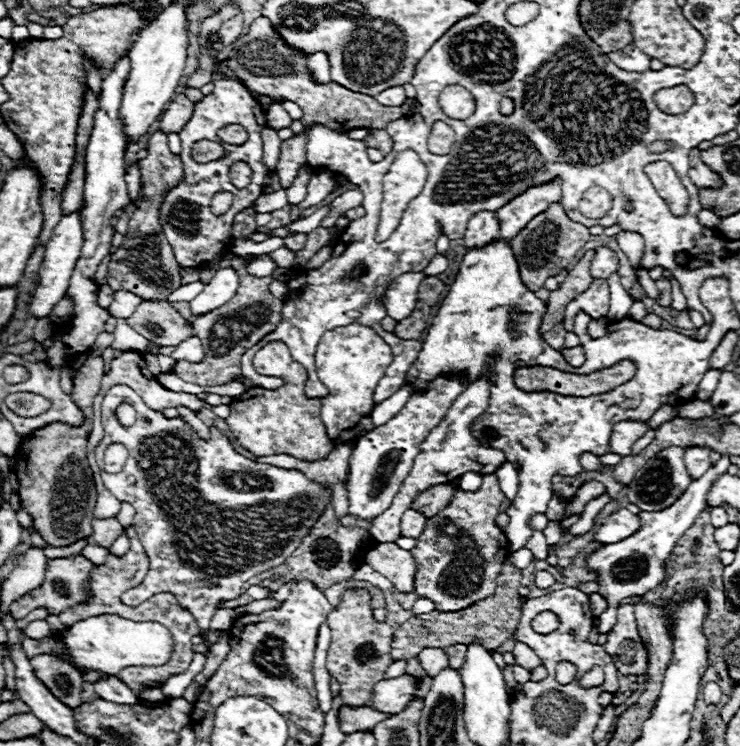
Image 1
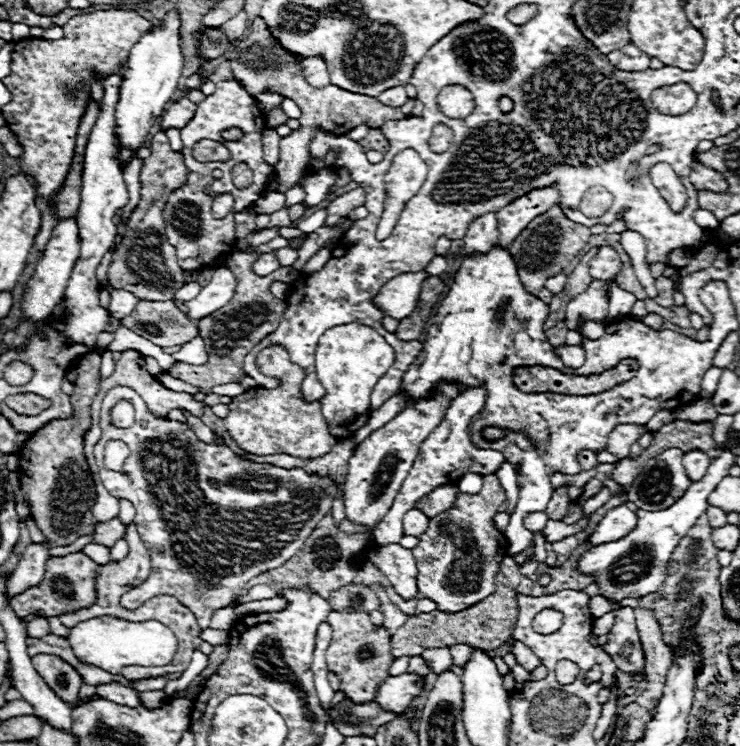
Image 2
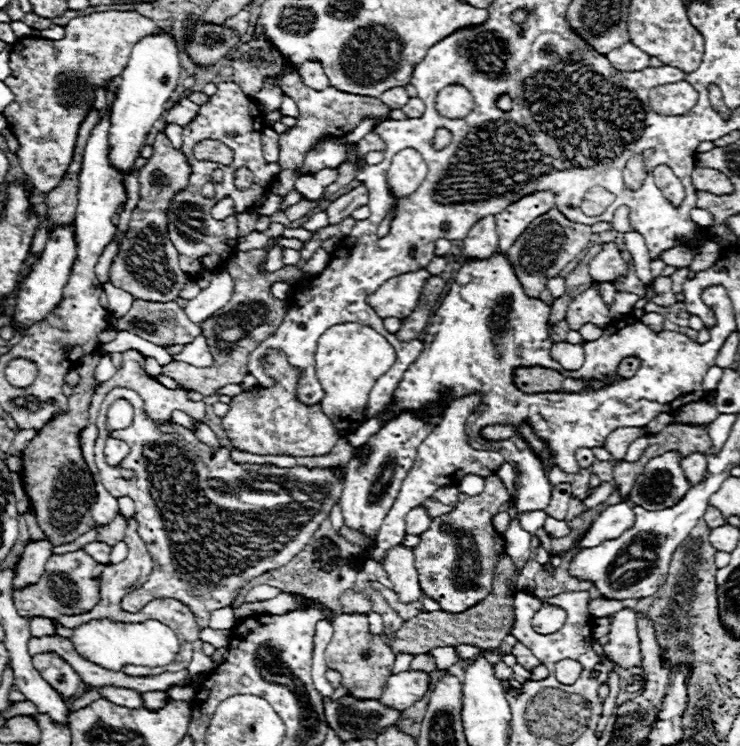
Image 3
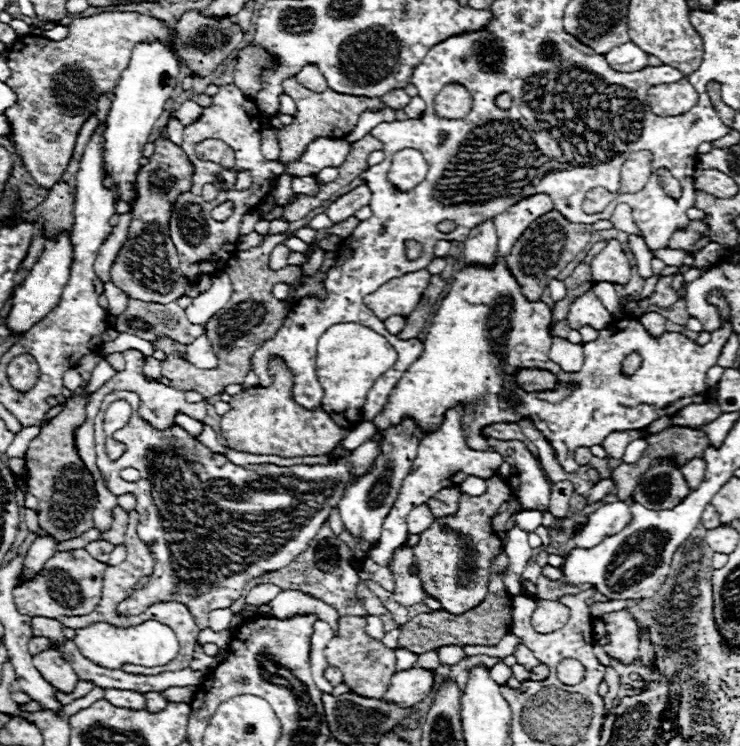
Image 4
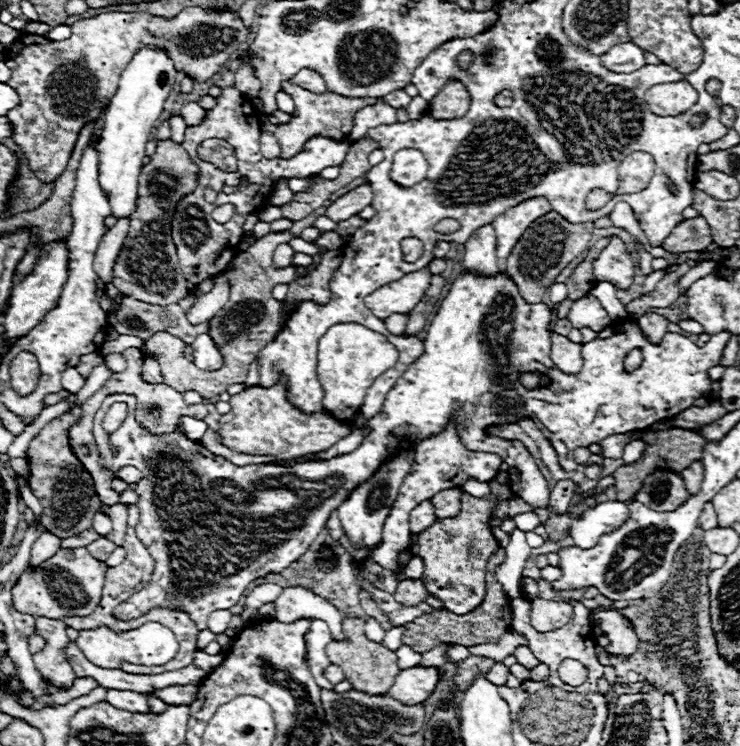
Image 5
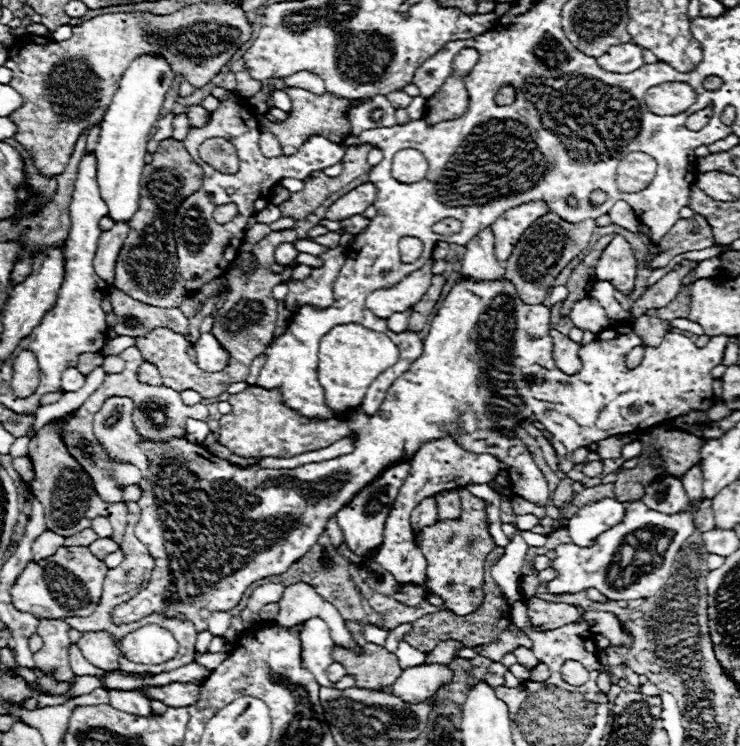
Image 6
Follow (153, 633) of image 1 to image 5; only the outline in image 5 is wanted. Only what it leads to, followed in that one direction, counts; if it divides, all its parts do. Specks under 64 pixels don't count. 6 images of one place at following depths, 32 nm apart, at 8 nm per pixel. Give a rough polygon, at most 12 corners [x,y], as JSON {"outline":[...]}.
{"outline":[[166,626],[82,630],[76,644],[108,670],[160,666],[178,652]]}

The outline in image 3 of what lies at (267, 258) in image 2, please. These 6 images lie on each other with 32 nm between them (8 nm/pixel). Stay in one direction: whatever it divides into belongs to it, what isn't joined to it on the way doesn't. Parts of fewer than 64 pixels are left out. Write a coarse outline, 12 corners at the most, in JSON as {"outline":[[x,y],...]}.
{"outline":[[274,246],[264,264],[266,272],[284,268],[284,248]]}

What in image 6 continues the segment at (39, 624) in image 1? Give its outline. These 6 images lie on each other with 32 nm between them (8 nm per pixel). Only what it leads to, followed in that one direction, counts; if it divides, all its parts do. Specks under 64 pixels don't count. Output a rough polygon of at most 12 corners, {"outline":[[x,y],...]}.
{"outline":[[40,618],[36,634],[44,646],[34,654],[42,672],[56,670],[58,680],[72,680],[64,620]]}

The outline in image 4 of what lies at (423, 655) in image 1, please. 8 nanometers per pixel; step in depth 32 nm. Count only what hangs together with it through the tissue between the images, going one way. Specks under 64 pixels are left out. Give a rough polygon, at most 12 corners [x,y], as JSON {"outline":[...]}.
{"outline":[[462,646],[440,648],[442,664],[458,664],[466,652]]}

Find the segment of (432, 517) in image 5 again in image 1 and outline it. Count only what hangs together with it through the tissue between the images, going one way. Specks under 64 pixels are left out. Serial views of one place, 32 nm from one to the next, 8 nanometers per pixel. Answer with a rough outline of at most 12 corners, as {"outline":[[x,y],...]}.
{"outline":[[408,510],[402,516],[402,536],[418,538],[426,516]]}

